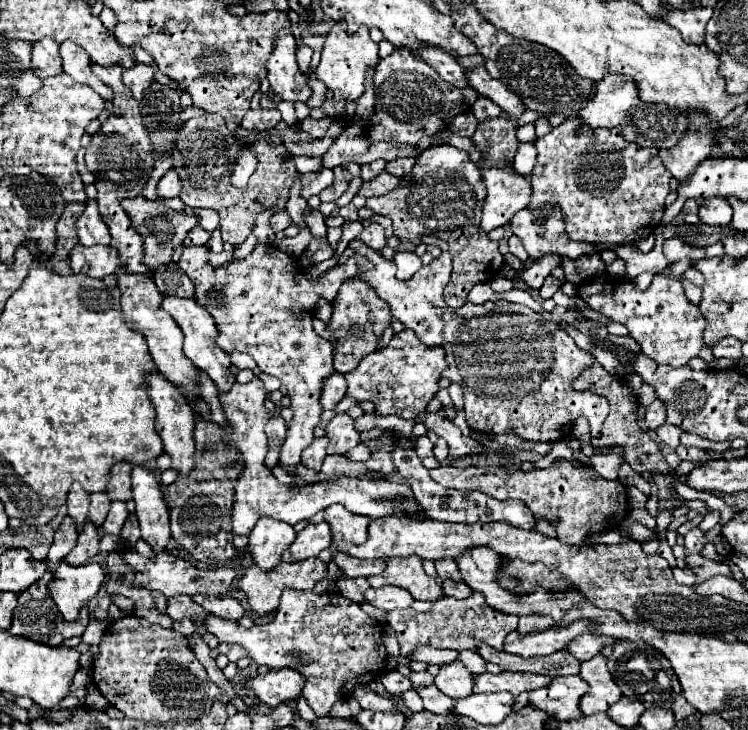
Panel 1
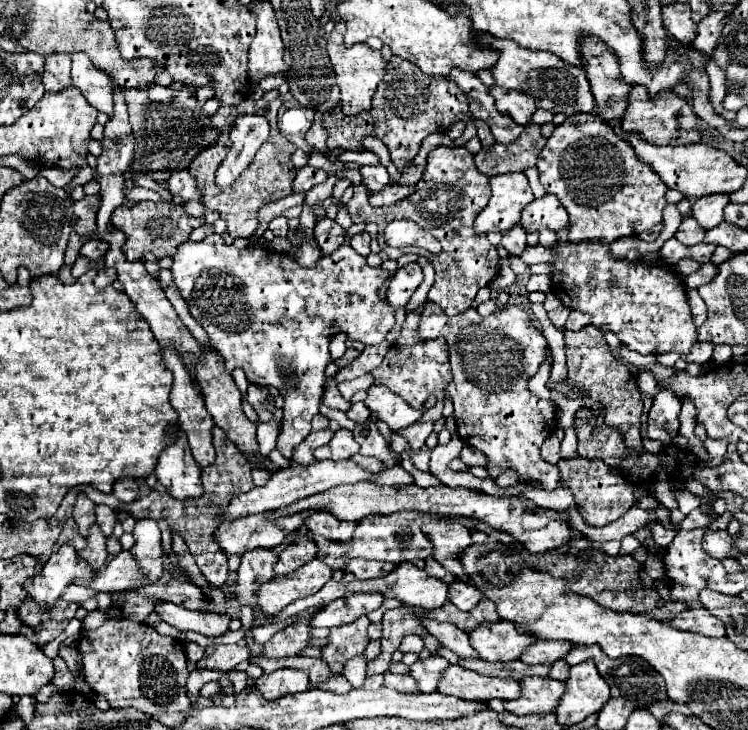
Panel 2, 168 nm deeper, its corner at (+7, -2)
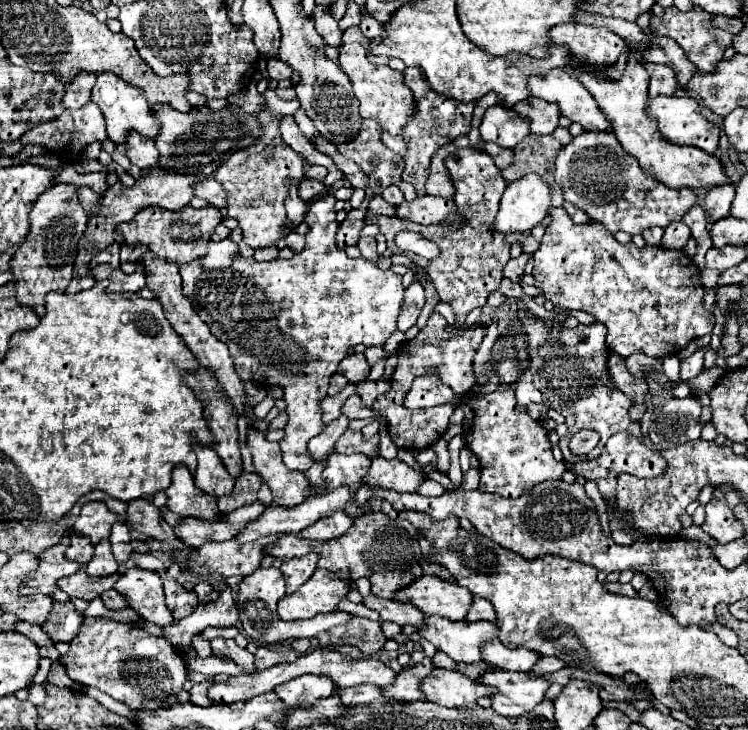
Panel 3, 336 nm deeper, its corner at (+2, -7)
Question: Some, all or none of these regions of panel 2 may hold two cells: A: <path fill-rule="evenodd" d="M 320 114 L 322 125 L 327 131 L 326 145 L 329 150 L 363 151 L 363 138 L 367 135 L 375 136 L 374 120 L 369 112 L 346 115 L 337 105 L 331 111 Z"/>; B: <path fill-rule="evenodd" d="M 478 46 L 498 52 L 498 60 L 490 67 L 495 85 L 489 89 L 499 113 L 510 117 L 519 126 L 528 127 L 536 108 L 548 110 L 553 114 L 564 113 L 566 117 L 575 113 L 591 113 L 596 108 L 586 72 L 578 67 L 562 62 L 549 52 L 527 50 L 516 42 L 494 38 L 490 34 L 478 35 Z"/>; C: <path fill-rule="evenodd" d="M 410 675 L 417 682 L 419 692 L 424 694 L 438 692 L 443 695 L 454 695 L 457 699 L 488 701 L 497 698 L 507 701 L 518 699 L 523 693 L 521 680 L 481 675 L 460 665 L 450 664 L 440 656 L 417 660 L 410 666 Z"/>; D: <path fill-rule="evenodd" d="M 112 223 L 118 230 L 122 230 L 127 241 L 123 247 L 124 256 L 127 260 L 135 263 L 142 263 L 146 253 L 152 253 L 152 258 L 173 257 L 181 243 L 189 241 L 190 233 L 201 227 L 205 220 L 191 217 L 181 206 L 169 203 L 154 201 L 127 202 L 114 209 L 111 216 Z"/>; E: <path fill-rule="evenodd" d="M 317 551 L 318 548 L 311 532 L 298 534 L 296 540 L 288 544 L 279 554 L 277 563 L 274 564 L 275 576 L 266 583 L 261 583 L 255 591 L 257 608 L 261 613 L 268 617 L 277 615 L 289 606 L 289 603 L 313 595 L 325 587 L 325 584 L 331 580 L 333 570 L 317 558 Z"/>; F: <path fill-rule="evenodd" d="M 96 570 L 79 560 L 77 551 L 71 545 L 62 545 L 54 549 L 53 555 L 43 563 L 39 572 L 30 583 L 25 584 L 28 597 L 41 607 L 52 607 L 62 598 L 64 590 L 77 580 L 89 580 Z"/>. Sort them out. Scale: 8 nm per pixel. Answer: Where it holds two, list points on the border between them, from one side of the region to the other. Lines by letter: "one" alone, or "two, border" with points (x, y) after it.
A: one
B: two, border (495, 85), (522, 91), (533, 100), (536, 107)
C: two, border (451, 664), (439, 678), (436, 687), (437, 691)
D: one
E: two, border (316, 558), (314, 557), (288, 574), (275, 575)
F: one

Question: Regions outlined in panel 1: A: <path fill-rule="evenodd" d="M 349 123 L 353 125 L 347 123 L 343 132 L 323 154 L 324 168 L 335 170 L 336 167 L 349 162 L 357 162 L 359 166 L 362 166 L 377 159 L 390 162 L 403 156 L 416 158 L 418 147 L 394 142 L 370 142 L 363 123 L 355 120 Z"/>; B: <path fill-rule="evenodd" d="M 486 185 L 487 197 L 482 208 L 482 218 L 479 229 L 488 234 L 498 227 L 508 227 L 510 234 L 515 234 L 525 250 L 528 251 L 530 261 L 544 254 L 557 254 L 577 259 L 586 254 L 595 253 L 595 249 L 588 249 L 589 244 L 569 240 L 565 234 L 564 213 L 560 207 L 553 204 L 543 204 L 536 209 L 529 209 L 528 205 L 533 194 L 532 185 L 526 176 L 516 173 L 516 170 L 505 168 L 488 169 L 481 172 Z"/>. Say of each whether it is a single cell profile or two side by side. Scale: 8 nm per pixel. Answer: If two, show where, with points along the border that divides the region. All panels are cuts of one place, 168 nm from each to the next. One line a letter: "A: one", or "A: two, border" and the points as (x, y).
A: one
B: two, border (527, 208), (519, 210), (510, 220), (508, 227)

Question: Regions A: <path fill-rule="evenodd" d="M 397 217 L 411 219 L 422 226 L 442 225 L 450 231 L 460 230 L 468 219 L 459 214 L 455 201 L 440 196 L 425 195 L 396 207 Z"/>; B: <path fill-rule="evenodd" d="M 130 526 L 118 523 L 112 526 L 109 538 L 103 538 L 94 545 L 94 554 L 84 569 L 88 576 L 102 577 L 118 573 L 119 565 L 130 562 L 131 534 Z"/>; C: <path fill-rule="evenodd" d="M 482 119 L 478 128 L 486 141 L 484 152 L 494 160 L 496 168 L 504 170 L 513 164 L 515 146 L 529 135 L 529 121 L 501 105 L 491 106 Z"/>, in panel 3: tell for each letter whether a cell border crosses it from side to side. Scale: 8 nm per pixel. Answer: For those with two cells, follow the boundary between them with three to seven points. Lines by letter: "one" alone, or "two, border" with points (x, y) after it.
A: one
B: two, border (108, 538), (111, 551), (116, 561), (120, 564)
C: two, border (486, 142), (491, 141), (502, 147), (513, 149)

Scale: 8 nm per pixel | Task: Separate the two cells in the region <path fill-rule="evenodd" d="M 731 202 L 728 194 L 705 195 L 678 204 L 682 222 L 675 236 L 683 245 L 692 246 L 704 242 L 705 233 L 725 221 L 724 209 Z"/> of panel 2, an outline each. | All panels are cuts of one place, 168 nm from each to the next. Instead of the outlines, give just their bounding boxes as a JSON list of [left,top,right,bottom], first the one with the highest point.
[[690,194,731,231],[675,199,706,246]]

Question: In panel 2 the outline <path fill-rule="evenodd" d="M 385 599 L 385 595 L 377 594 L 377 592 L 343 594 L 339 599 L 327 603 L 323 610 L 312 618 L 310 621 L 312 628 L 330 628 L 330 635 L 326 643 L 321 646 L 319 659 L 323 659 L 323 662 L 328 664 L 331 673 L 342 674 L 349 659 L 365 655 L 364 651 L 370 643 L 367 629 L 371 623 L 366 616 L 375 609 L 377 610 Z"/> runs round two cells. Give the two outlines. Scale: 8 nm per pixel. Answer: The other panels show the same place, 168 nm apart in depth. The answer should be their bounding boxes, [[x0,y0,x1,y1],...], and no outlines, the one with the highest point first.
[[310,592,385,628],[319,616,371,675]]

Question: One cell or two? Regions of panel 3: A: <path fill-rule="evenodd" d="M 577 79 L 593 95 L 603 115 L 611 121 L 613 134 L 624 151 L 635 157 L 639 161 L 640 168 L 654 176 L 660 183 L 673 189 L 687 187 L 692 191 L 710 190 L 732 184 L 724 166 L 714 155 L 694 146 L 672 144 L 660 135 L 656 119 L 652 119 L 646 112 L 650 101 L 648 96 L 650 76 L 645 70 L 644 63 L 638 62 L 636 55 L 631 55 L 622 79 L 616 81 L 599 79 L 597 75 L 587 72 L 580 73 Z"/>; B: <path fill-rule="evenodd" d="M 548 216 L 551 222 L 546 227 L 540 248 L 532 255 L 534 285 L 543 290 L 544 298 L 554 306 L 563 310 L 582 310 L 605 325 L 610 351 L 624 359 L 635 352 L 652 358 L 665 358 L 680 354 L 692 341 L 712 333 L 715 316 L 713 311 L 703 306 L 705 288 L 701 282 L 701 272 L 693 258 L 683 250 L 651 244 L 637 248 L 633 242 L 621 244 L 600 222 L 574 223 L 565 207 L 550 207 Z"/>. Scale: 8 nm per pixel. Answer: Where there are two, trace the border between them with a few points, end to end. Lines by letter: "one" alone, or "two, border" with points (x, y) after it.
A: one
B: one

